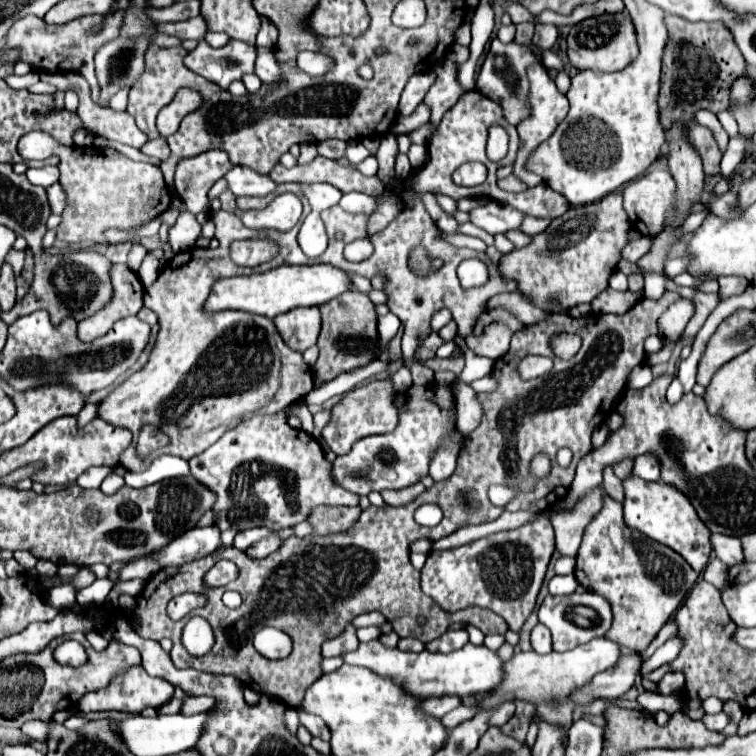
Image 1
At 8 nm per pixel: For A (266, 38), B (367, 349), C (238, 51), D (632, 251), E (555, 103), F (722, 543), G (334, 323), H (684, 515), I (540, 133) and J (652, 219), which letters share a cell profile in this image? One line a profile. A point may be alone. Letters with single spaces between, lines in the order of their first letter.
A
B G
C
D
E I
F
H
J

